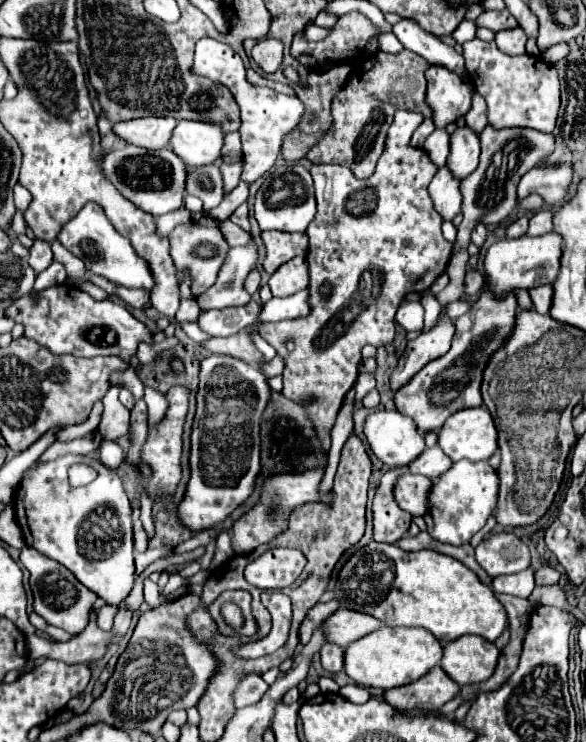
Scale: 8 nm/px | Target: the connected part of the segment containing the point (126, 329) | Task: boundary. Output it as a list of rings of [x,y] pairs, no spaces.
[[[58,284],[40,292],[28,292],[14,300],[4,316],[24,326],[24,336],[46,346],[52,354],[72,354],[82,358],[94,356],[120,356],[130,360],[136,354],[140,342],[152,344],[152,332],[138,322],[120,302],[94,300],[90,294],[76,286]]]

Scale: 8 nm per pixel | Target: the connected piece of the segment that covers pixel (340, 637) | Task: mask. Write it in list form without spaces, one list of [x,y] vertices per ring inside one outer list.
[[[340,608],[320,628],[326,630],[326,638],[338,646],[350,646],[354,640],[378,630],[382,624],[370,614],[358,614],[356,610]]]

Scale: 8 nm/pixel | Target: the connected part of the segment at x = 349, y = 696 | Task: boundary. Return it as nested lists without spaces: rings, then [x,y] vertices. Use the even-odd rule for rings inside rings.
[[[354,684],[342,686],[342,688],[340,688],[340,694],[342,694],[346,700],[354,702],[354,704],[364,704],[364,702],[370,700],[370,692],[368,692],[366,688],[360,688],[360,686]]]

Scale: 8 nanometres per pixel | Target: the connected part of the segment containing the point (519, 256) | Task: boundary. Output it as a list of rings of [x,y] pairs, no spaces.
[[[548,232],[542,236],[522,236],[522,238],[504,238],[494,242],[484,256],[484,276],[492,292],[512,292],[514,288],[534,288],[542,284],[552,284],[558,278],[562,256],[562,234]]]

